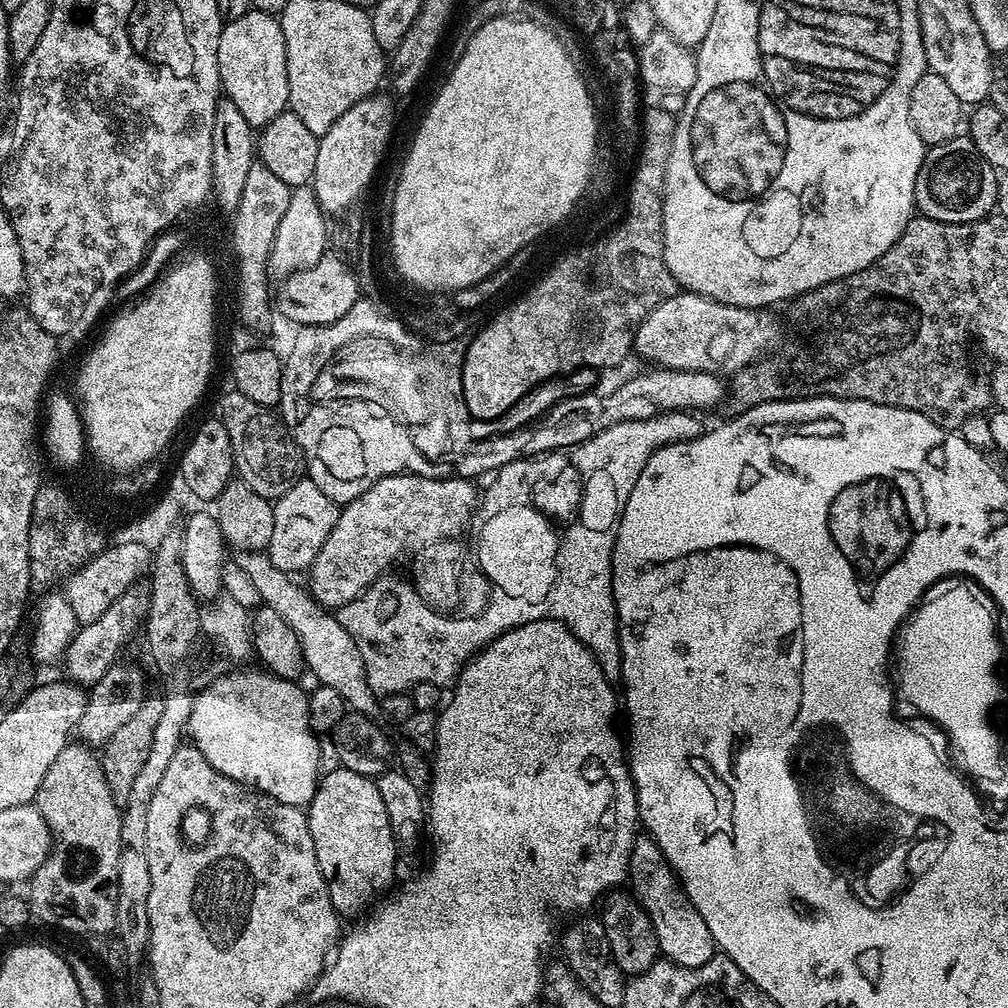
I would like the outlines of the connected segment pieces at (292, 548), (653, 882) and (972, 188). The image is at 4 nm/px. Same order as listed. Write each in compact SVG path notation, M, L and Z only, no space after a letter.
M302 478L286 490L274 504L274 530L270 533L270 542L266 553L270 562L279 570L289 574L298 574L311 569L312 563L318 558L318 550L322 550L322 542L334 530L334 522L338 522L341 505L336 504L314 482Z
M647 834L637 835L635 842L632 843L628 880L630 885L632 884L631 891L636 900L648 912L650 922L653 923L659 955L663 959L678 966L697 968L710 962L710 958L717 955L718 949L710 934L710 926L702 922L702 914L698 914L698 910L680 887L680 881L666 862L662 850Z
M957 134L941 144L931 145L925 151L924 161L916 175L916 207L919 215L929 216L938 222L974 222L989 215L996 207L997 169L993 168L974 146L967 135Z

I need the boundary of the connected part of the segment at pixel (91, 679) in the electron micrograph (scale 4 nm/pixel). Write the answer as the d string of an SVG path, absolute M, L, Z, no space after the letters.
M129 590L123 592L119 598L94 622L83 625L77 631L76 637L68 644L68 651L64 653L62 660L64 668L68 671L67 679L73 684L81 686L95 686L100 679L110 671L113 664L117 663L120 651L124 648L124 643L131 638L141 627L142 618L148 613L148 599L142 591Z

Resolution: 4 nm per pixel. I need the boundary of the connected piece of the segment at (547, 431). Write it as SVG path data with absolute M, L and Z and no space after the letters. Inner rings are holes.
M663 366L653 369L653 372L640 372L622 381L620 388L613 392L593 390L581 396L566 398L531 424L512 432L497 431L496 436L488 436L470 445L460 456L460 479L476 482L479 476L491 477L508 462L531 462L535 456L545 456L547 452L559 453L562 448L578 446L591 436L602 434L602 430L610 430L610 426L618 426L622 422L652 420L666 412L697 414L707 408L718 407L723 400L725 403L726 384L720 381L723 379L717 373L674 370ZM507 444L508 452L504 449Z

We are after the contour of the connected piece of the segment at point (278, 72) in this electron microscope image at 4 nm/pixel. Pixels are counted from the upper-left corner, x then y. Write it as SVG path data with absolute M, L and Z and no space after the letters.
M249 10L242 18L227 21L220 29L218 38L218 74L223 95L250 122L253 130L264 128L278 114L288 108L288 79L286 78L286 38L282 38L282 26L271 12Z

